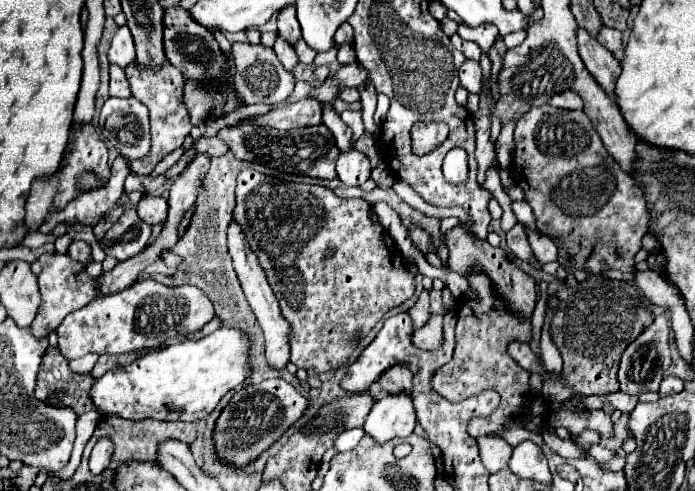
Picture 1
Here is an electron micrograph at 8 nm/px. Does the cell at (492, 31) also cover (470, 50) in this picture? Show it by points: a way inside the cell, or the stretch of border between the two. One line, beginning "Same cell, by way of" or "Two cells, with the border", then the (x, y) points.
Two cells, with the border (457, 33), (458, 35), (460, 35), (462, 39), (464, 39), (464, 41), (472, 41), (474, 43), (477, 43), (482, 52)

